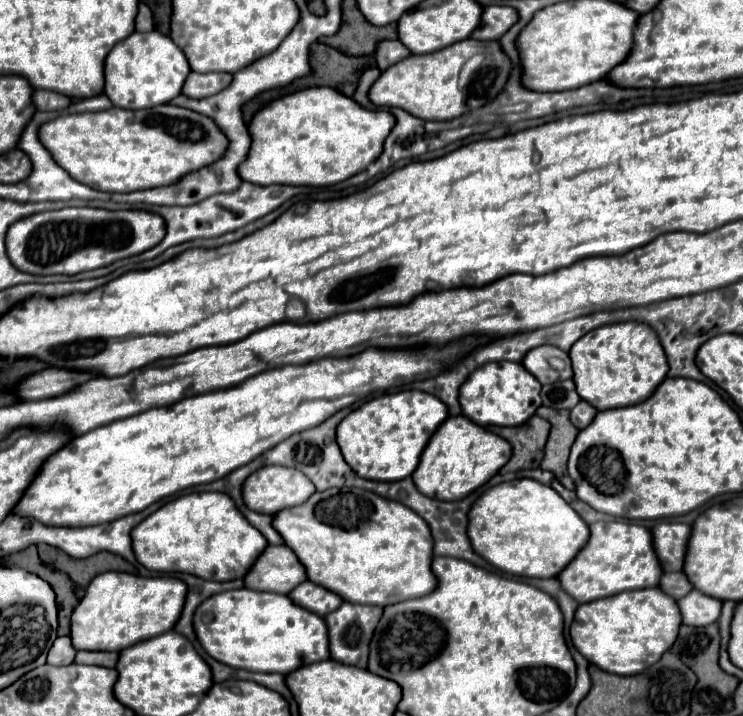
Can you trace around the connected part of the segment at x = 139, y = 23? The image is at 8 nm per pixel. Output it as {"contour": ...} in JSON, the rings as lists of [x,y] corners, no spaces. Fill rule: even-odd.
{"contour":[[[140,2],[140,10],[138,10],[138,16],[136,16],[136,30],[138,30],[138,32],[154,30],[152,12],[150,12],[150,8],[148,8],[144,2]]]}

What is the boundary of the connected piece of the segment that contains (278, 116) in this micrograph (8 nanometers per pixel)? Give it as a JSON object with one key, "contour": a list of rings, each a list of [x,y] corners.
{"contour":[[[306,88],[272,100],[252,116],[248,122],[252,146],[238,174],[250,184],[332,186],[366,170],[390,130],[388,110],[366,110],[332,88]]]}

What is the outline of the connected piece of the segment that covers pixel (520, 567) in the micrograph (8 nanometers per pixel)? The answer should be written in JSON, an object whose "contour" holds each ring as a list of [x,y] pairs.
{"contour":[[[530,478],[496,484],[480,494],[468,512],[468,538],[476,554],[516,576],[552,578],[584,544],[586,522],[550,486]]]}

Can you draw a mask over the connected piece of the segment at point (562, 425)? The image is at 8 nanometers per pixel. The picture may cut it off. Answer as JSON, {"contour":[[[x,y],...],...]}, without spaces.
{"contour":[[[540,406],[536,414],[546,418],[552,424],[552,430],[546,442],[546,456],[540,468],[552,472],[568,490],[574,490],[574,482],[566,472],[566,462],[568,462],[570,448],[578,436],[578,428],[570,422],[568,410],[554,410],[554,408]]]}

